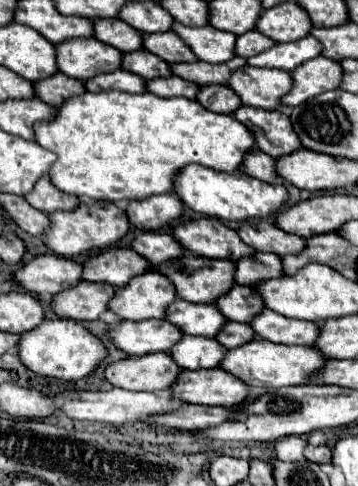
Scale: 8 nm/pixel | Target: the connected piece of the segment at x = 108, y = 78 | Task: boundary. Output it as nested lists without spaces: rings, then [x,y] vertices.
[[[123,68],[113,70],[111,74],[99,74],[91,80],[87,80],[87,82],[83,82],[83,86],[85,86],[87,92],[99,92],[99,90],[109,90],[109,88],[125,90],[125,92],[131,92],[131,94],[145,92],[143,78],[139,78],[137,74],[131,74]]]

